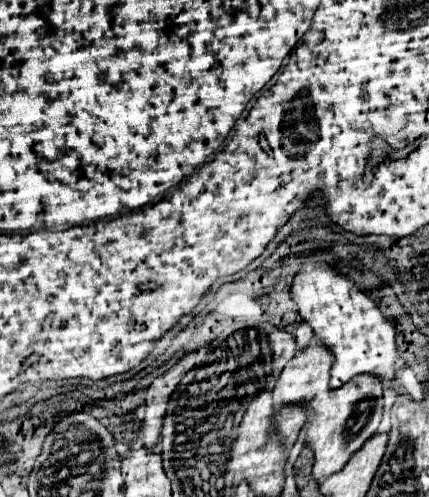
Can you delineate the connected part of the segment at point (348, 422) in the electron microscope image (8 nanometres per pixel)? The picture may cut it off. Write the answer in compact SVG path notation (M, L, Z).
M314 341L288 361L274 387L274 409L286 403L308 403L312 407L312 421L308 427L306 443L314 451L314 479L340 471L350 455L376 433L384 413L382 379L376 379L376 375L358 375L356 379L344 383L344 387L338 387L338 391L332 391L328 387L330 369L332 355L328 355L328 351L324 351L324 347Z

